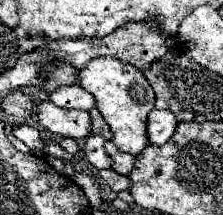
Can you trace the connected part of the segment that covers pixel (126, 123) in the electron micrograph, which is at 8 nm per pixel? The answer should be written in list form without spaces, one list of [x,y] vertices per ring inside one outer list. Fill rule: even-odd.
[[[99,58],[89,62],[81,70],[79,84],[95,96],[97,108],[113,132],[111,142],[121,152],[137,156],[143,148],[149,146],[149,136],[145,136],[145,128],[147,128],[147,116],[155,108],[155,94],[139,68],[125,64],[117,58]]]

